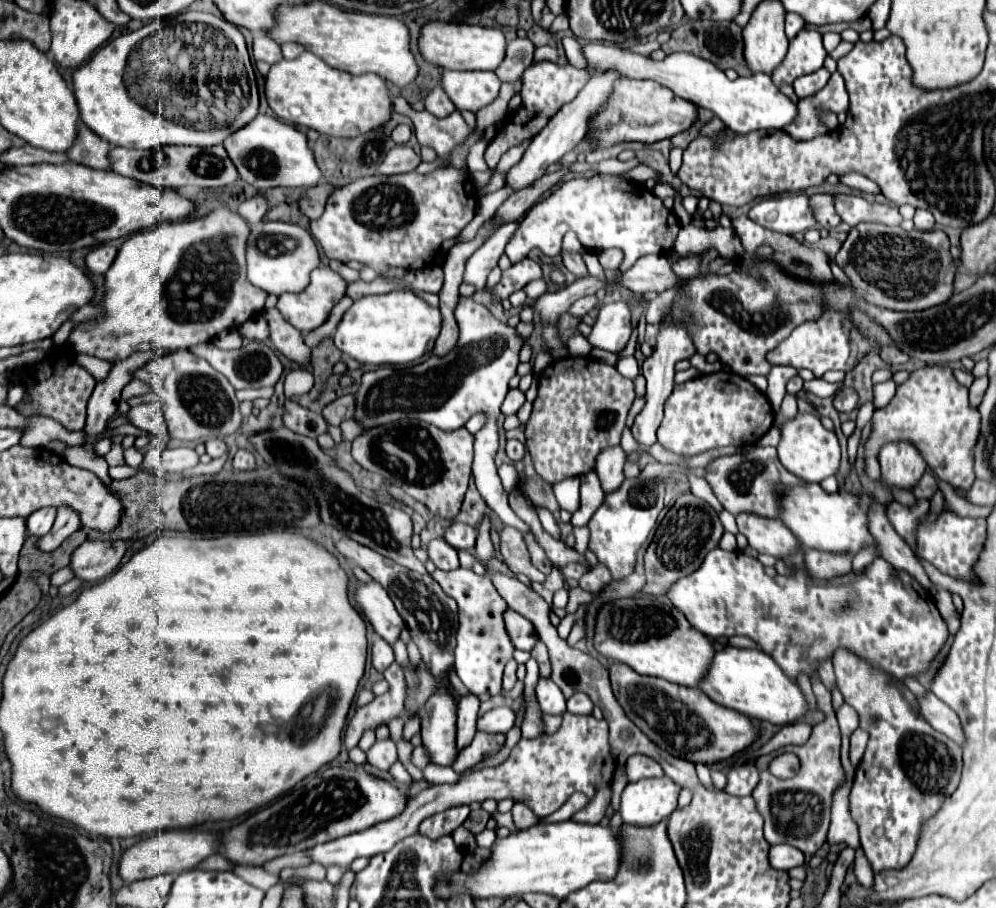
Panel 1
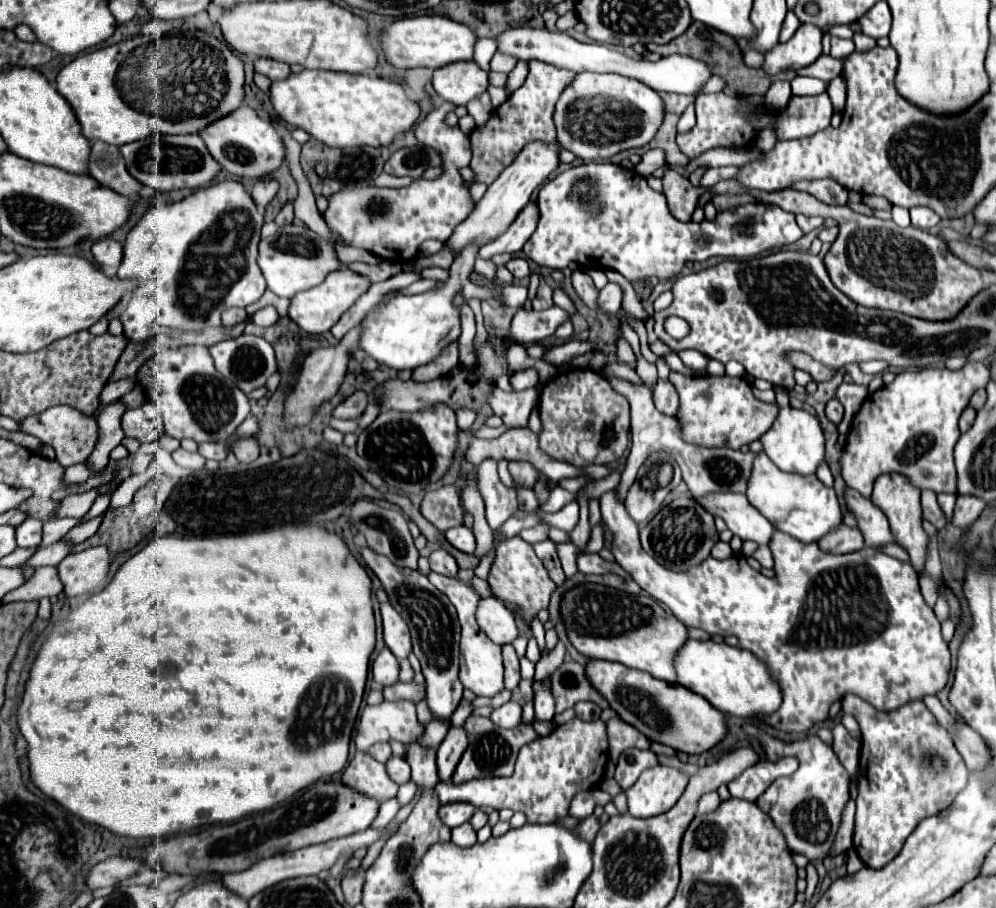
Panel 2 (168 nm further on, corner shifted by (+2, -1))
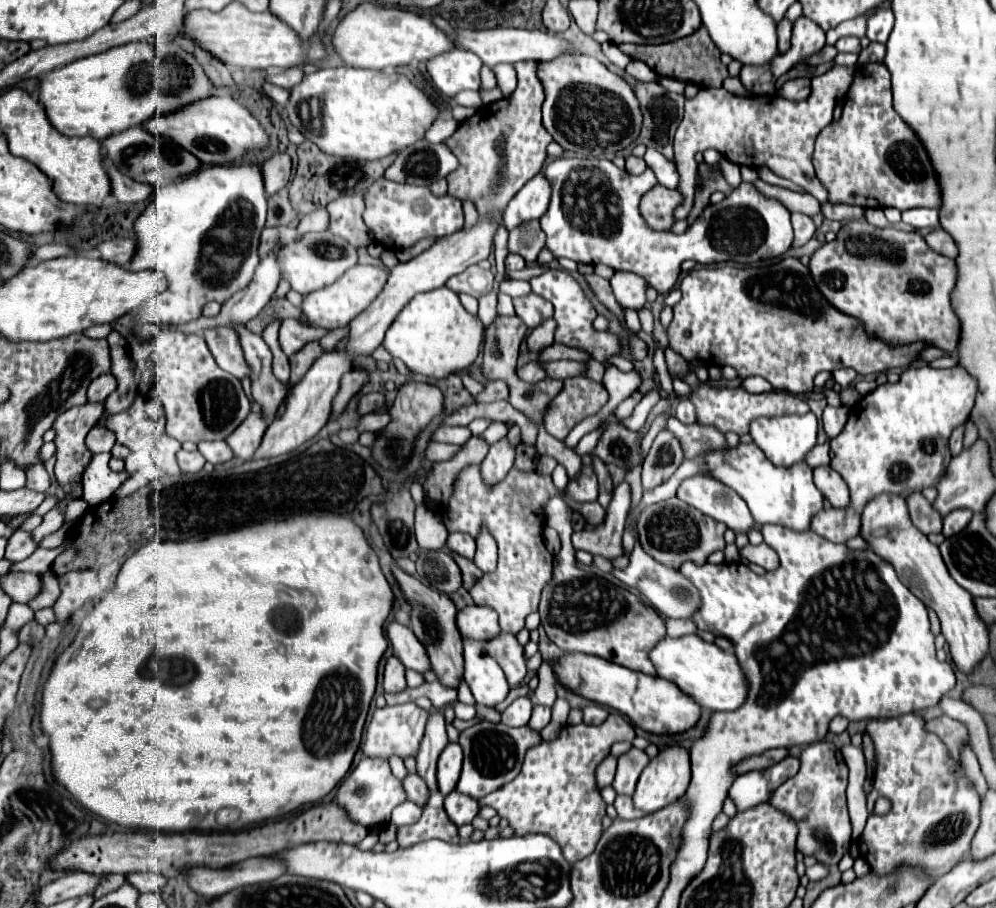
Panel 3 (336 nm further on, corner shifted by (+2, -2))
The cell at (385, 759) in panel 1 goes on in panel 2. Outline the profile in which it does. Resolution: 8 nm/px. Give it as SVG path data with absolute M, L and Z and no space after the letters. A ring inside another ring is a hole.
M392 754L386 762L386 770L390 774L390 778L396 782L396 784L404 784L406 780L410 780L410 766L404 758Z

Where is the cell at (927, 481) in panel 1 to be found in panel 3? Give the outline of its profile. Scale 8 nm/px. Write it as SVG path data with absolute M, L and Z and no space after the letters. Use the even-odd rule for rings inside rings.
M914 493L910 497L906 497L908 503L908 511L910 511L910 519L914 525L918 525L918 529L922 533L940 533L942 529L942 517L930 507L930 501L924 499L922 493Z

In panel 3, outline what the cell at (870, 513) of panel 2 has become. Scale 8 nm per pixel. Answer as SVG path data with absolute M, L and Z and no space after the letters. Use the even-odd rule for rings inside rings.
M830 465L814 469L814 485L822 491L824 499L832 507L848 507L850 491L848 491L844 479Z

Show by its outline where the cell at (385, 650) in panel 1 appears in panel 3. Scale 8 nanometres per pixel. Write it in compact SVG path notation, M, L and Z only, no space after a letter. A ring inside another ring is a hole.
M390 657L386 661L386 669L384 669L384 691L386 693L400 693L406 689L406 677L404 677L404 665L400 663L400 659Z

